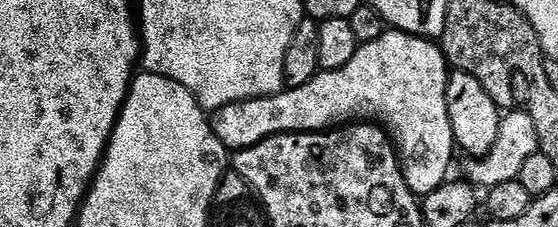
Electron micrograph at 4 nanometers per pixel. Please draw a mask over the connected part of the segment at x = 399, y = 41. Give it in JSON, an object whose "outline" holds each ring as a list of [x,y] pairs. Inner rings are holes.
{"outline":[[[388,29],[378,41],[359,44],[346,65],[333,71],[319,70],[301,87],[220,107],[210,122],[218,141],[232,153],[245,151],[272,135],[323,133],[357,123],[379,125],[387,130],[396,149],[405,188],[423,197],[449,178],[452,154],[458,151],[446,109],[449,74],[450,64],[439,42]]]}

